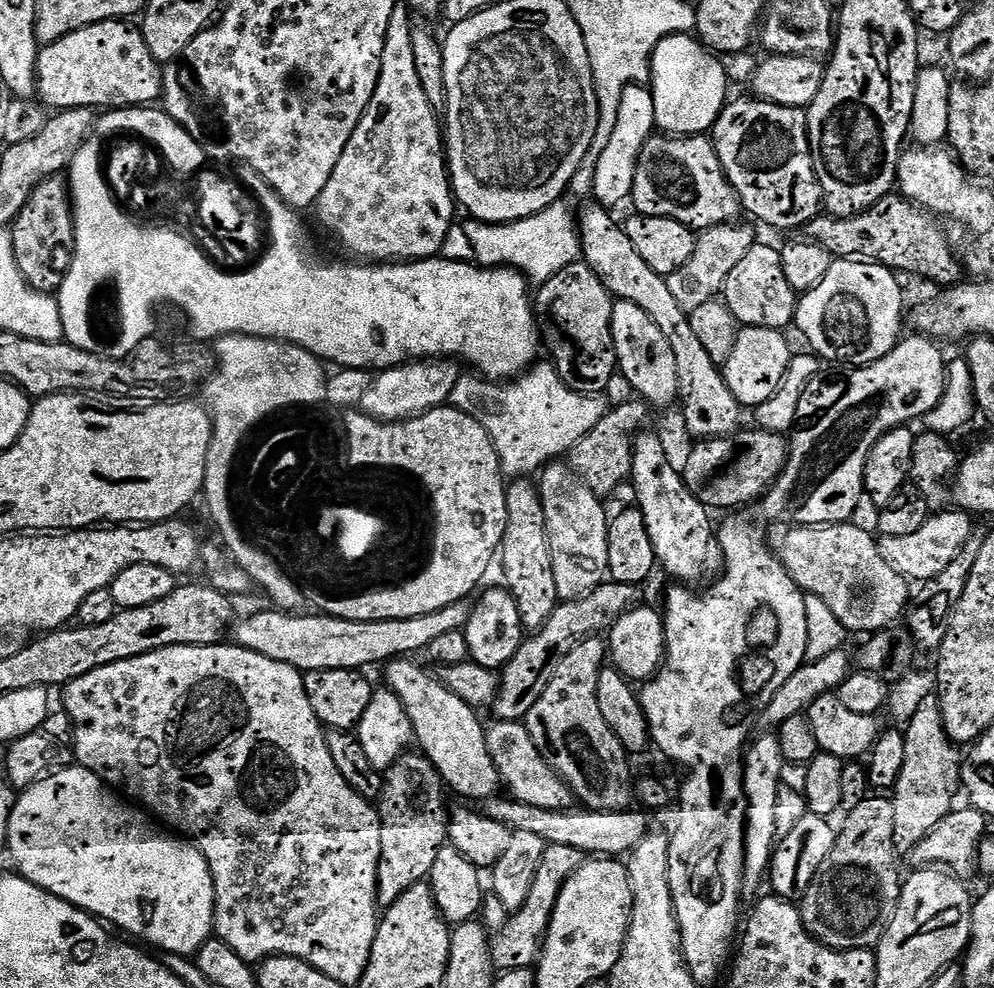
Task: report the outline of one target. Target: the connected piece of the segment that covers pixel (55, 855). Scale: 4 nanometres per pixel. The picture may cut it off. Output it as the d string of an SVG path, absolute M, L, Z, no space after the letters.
M64 766L17 795L10 814L7 851L12 852L15 871L42 890L81 908L113 929L121 928L161 948L161 953L191 957L214 932L214 878L195 844L179 835L159 832L151 822L139 807L117 795L90 770Z

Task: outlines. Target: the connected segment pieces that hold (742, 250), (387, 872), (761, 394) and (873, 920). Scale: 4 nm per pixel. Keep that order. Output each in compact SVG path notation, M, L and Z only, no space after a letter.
M729 222L703 229L697 235L694 254L690 254L690 262L686 262L686 266L674 270L674 274L666 277L670 294L674 294L674 302L678 302L678 306L682 306L684 312L691 314L698 310L698 306L717 299L723 293L726 278L730 278L734 266L738 266L738 262L746 258L746 253L752 249L752 245L757 243L758 236L751 228L753 225L740 223Z
M409 750L383 769L384 785L380 791L378 811L380 814L380 861L376 875L376 903L381 909L388 909L410 886L427 881L430 870L434 866L434 858L438 858L438 850L445 847L448 838L449 813L444 813L444 792L446 785L438 770L431 764L427 756L416 750Z
M741 327L736 334L734 350L730 350L730 358L722 365L724 381L730 386L730 394L745 409L755 410L782 382L786 370L790 366L794 349L788 345L785 333L778 328Z
M880 796L864 800L862 806L843 817L844 829L837 831L836 844L799 901L805 930L828 948L875 949L896 913L902 875L896 869L894 806L891 799Z

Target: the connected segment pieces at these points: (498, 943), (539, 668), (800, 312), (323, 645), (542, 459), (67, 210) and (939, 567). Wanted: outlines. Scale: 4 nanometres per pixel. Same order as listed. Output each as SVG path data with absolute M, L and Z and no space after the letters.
M557 844L545 847L542 862L530 886L530 894L526 894L526 902L522 902L520 909L509 915L506 926L491 937L493 969L509 972L519 968L532 968L539 961L540 950L544 946L544 939L550 926L550 918L558 902L558 894L568 881L570 874L580 868L585 859L585 853L575 850L574 847Z
M605 582L599 584L593 592L587 592L582 598L558 603L543 627L529 635L520 644L514 658L504 665L500 674L500 689L492 703L494 716L506 721L523 721L553 678L558 662L566 658L566 654L570 654L576 644L582 644L585 640L603 633L612 627L612 623L622 613L637 607L641 603L640 591L635 584Z
M833 259L830 270L826 270L826 278L822 278L822 282L818 282L818 286L814 286L809 292L803 293L799 297L796 305L795 327L800 327L800 332L804 335L804 340L809 344L811 351L815 353L821 361L829 360L832 364L840 364L836 366L863 366L872 364L878 358L882 358L886 354L890 354L890 350L895 348L901 339L900 319L904 316L904 292L900 289L897 273L891 268L883 268L881 264L866 264L863 260L837 260Z
M471 599L459 600L450 606L442 606L442 610L434 610L430 614L418 614L418 618L379 620L378 622L354 622L323 614L304 616L305 614L289 614L279 610L256 612L253 616L246 617L241 624L239 621L235 625L234 640L246 650L254 650L254 654L262 654L266 658L274 658L274 662L286 662L294 666L301 674L314 670L342 670L343 668L368 670L371 664L384 666L389 660L415 657L417 655L415 652L423 653L430 646L430 642L434 642L442 634L450 634L450 630L462 630L470 618L472 606Z
M537 362L522 372L514 381L492 381L476 374L461 375L451 391L449 405L474 418L486 430L495 453L499 456L501 472L510 478L520 478L541 469L547 461L558 458L562 452L571 453L573 446L581 440L608 411L608 405L600 396L582 395L580 392L570 390L558 378L556 368L550 362Z
M59 175L49 176L33 189L10 226L14 258L18 262L20 273L41 290L52 290L59 285L61 273L56 273L48 263L52 260L52 252L58 251L63 244L71 245L74 240L74 209L70 188L60 179Z
M941 510L929 515L928 519L919 526L914 534L902 537L883 537L879 541L880 552L909 582L923 582L942 574L954 558L958 558L960 548L972 537L974 525L973 517L963 510Z

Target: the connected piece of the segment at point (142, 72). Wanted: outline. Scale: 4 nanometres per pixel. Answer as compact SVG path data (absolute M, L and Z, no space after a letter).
M124 20L98 22L94 26L74 30L74 34L66 34L66 38L58 42L43 45L36 58L36 90L39 99L52 110L115 110L155 105L160 91L165 91L166 76L165 73L160 73L160 61L150 54L143 31L139 27L131 28L128 24L131 23Z

